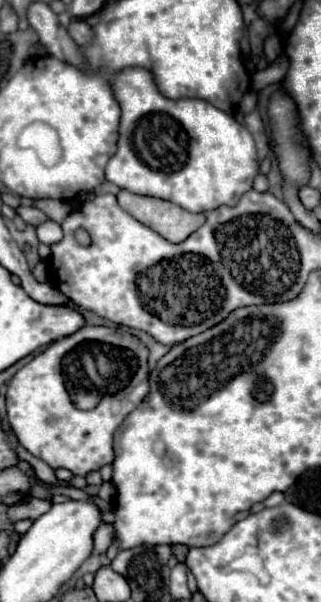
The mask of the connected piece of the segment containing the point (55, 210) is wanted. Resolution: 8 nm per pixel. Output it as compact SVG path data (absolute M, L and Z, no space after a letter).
M33 199L33 205L37 209L41 209L51 221L57 221L57 223L61 223L65 219L65 215L71 211L69 203L57 201L57 199Z

